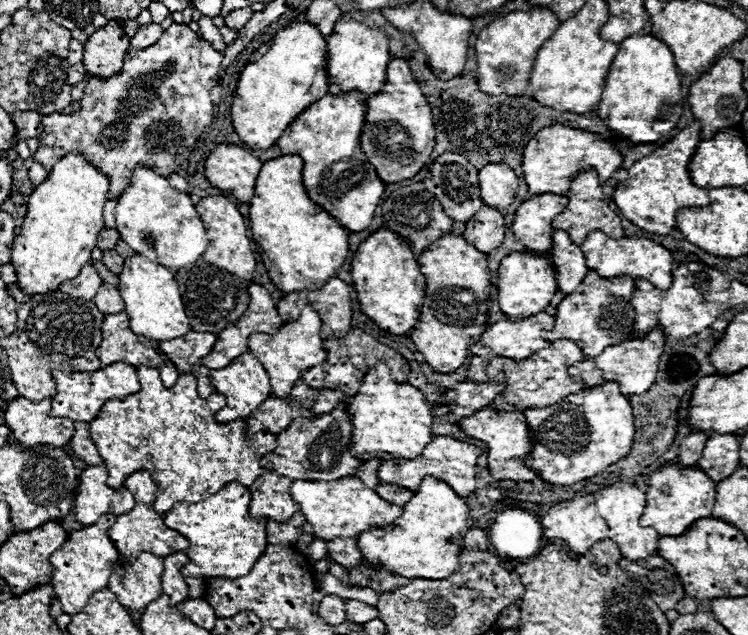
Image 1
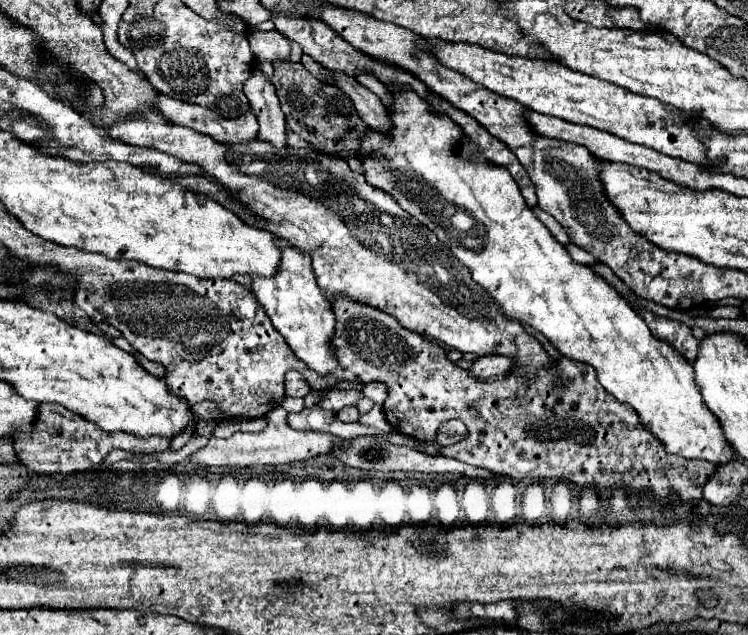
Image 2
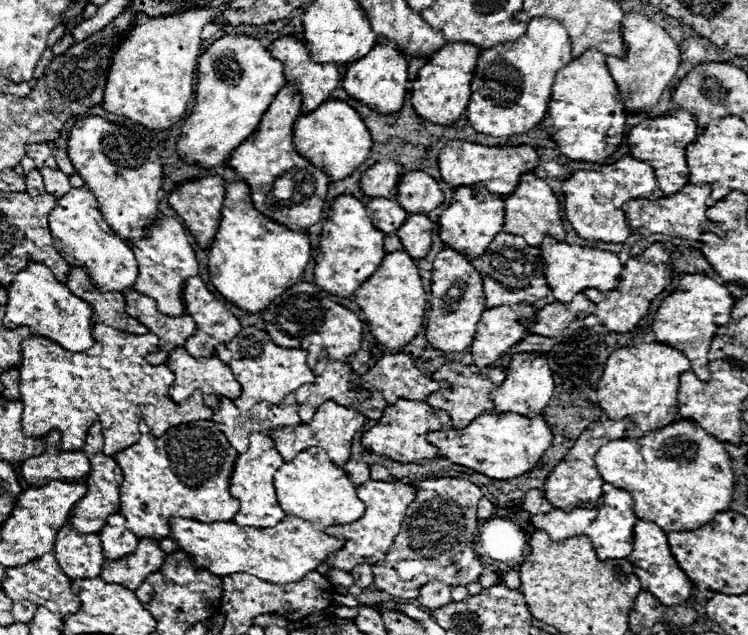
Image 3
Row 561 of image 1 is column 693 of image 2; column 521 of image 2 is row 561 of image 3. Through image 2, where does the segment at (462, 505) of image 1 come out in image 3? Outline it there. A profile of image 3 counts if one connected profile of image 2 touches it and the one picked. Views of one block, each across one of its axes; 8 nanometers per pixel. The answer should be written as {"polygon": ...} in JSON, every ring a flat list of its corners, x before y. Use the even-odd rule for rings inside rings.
{"polygon":[[286,516,274,528,242,528,232,522,198,522,190,518,170,518,168,524,170,538,182,552,194,558,198,568,216,576,246,572,276,584,302,580,310,570,316,570,328,554,344,546,344,540,324,534,296,516]]}

